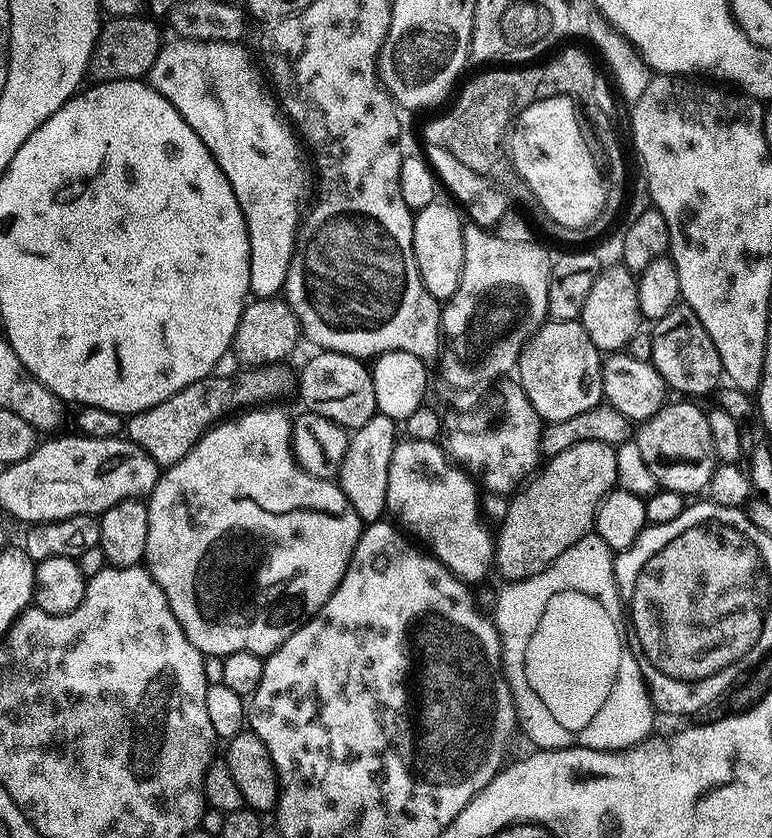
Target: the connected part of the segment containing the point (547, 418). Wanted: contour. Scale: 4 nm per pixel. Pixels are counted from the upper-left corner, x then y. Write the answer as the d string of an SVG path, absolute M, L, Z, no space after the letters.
M549 319L520 351L518 383L541 421L548 424L562 422L598 406L604 400L601 363L600 349L590 342L590 334L586 334L579 320L558 322Z

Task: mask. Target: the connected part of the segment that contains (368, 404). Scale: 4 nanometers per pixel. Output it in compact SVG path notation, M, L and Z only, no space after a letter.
M341 352L315 353L298 372L298 396L304 399L303 407L318 414L345 430L366 426L372 416L377 415L374 398L374 382L369 365L363 359L347 356Z

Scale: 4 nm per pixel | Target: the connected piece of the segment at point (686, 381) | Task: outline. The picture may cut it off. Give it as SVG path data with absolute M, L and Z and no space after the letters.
M683 302L676 304L666 314L666 318L655 321L651 325L652 359L650 363L656 368L667 387L674 393L685 392L685 397L700 398L706 392L715 393L718 388L716 379L722 376L722 362L718 358L718 346L710 338L706 326L698 322L698 314L690 310Z

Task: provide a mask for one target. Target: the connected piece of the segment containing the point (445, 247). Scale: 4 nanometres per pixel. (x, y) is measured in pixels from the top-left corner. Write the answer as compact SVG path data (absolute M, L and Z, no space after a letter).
M437 202L419 209L412 221L412 245L418 262L418 274L434 299L446 302L458 290L464 269L464 225L460 212L448 204Z

